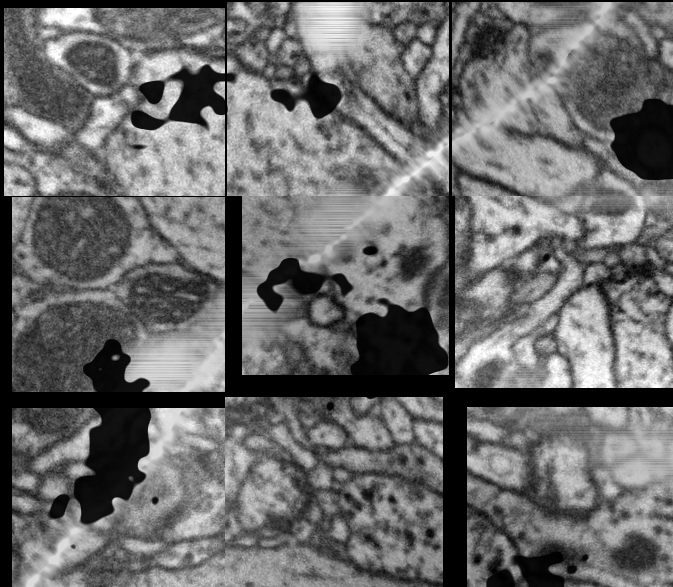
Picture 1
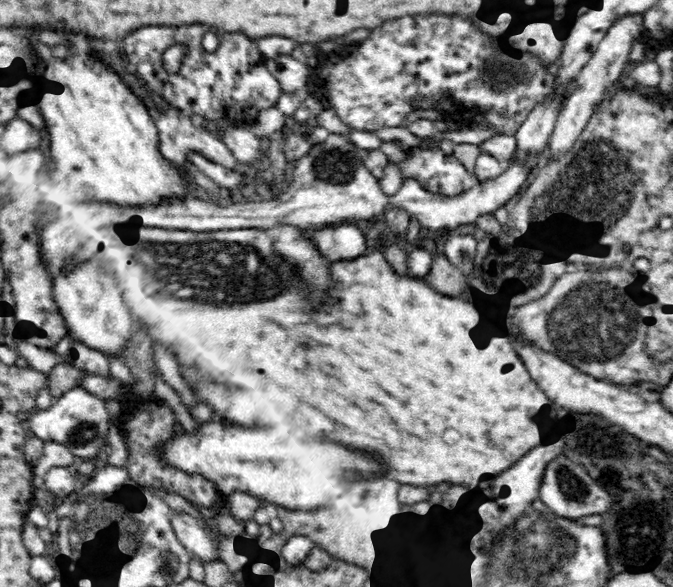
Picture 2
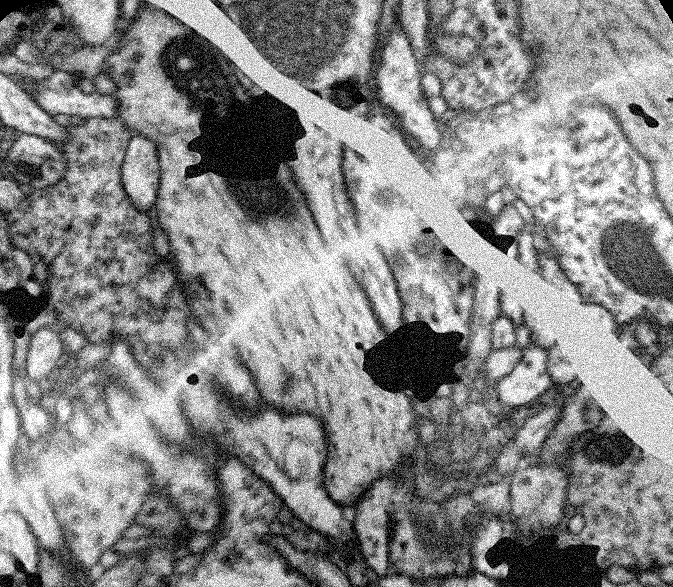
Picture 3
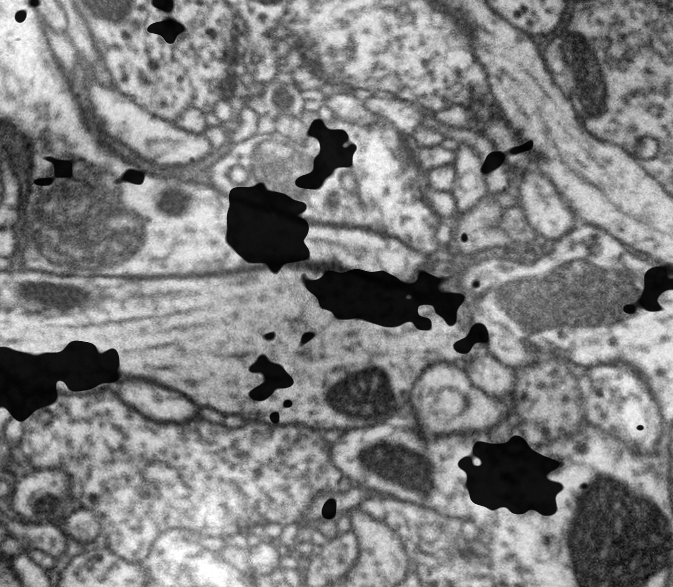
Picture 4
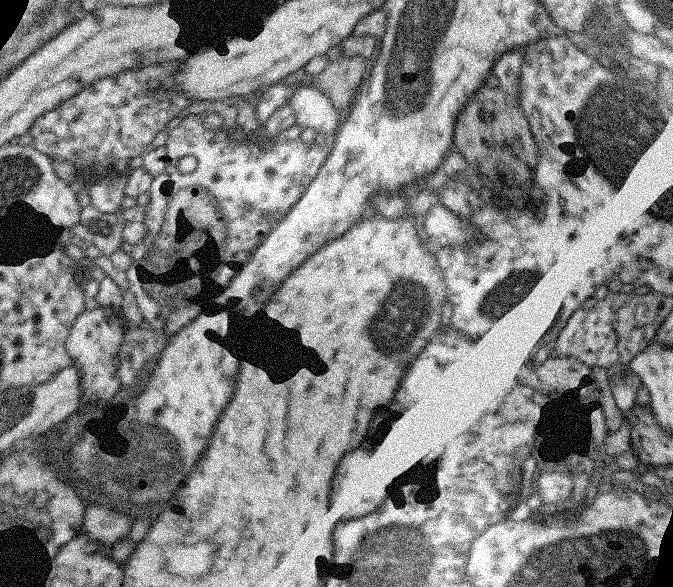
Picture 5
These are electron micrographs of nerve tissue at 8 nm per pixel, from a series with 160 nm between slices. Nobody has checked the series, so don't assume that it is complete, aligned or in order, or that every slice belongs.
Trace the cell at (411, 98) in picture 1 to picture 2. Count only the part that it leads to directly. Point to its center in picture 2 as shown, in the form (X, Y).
(345, 531)

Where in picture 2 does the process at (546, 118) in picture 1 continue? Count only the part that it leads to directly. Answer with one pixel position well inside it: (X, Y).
(191, 537)

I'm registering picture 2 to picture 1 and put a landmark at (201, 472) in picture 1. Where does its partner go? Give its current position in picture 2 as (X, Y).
(456, 102)

